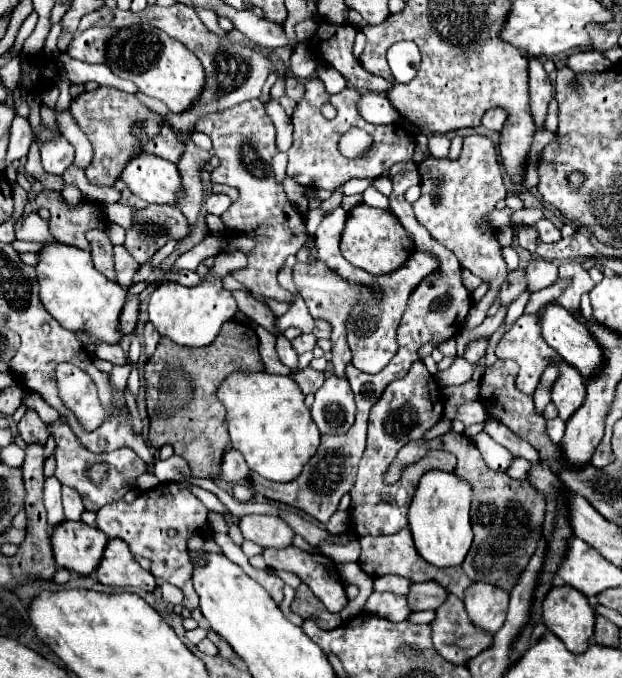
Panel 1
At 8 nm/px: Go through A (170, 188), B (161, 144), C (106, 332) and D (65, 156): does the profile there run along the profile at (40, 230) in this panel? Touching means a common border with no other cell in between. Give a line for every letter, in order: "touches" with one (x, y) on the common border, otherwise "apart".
A: apart
B: apart
C: touches (51, 242)
D: apart

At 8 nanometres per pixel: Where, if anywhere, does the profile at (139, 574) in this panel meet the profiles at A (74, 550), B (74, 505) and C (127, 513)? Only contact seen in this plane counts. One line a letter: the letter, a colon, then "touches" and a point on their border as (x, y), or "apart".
A: touches (101, 557)
B: apart
C: touches (125, 544)

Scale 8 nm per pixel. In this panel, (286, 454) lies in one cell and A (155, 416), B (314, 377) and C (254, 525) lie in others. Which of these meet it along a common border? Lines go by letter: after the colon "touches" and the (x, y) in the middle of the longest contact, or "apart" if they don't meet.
A: touches (223, 403)
B: touches (297, 385)
C: apart

